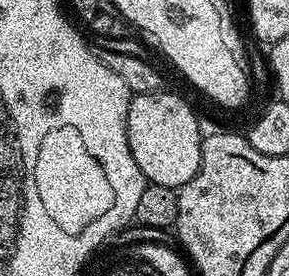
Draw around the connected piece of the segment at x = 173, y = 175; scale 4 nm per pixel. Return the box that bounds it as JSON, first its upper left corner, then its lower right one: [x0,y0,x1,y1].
[127,93,203,188]

